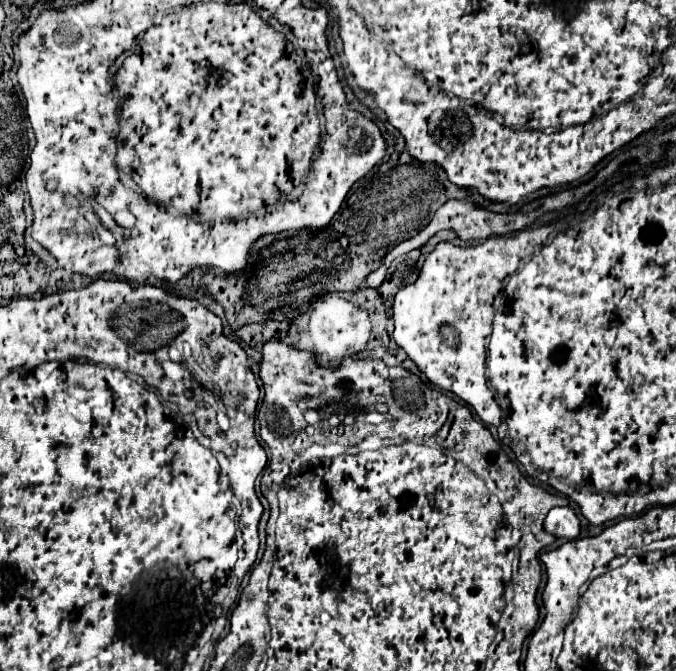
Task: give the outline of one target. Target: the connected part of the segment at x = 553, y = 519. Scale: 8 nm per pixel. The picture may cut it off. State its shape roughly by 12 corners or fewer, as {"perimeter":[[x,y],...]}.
{"perimeter":[[569,506],[553,508],[543,530],[559,540],[579,536],[579,518]]}

